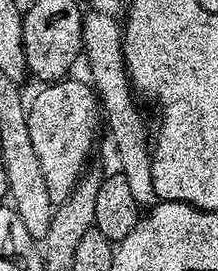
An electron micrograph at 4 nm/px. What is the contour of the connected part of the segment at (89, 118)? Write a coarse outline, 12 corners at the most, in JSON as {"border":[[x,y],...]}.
{"border":[[49,82],[27,104],[31,146],[54,206],[93,152],[99,97]]}

